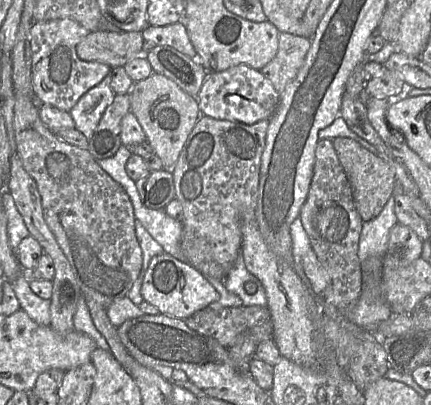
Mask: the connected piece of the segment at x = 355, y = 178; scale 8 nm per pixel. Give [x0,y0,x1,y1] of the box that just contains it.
[331,137,396,222]

